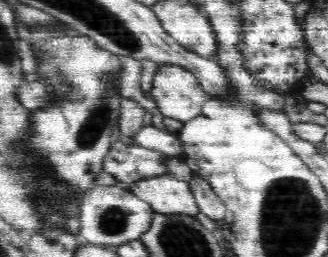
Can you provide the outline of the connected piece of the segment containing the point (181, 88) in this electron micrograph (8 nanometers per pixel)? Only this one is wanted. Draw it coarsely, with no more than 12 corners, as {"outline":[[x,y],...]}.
{"outline":[[159,65],[150,92],[165,120],[183,124],[209,99],[191,70]]}

